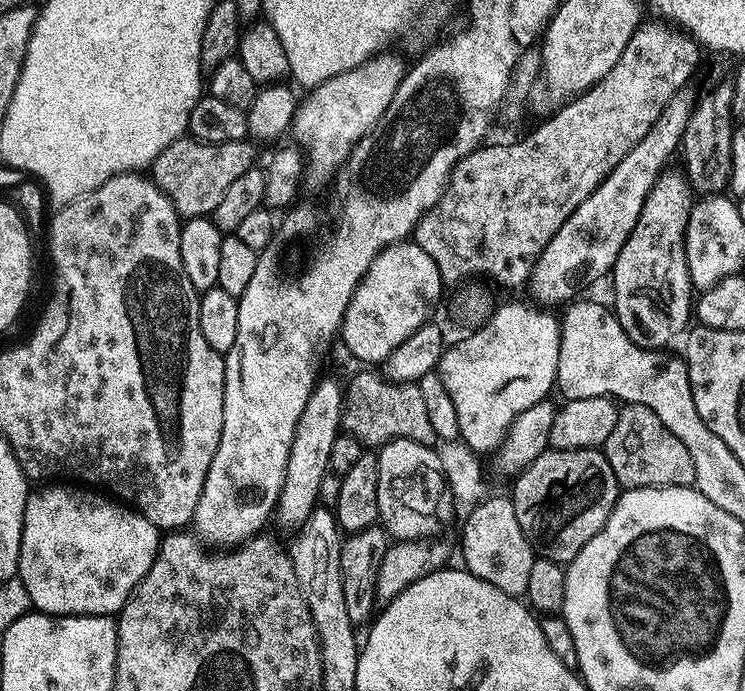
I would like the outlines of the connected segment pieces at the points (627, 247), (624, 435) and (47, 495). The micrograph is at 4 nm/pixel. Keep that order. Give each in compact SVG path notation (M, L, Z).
M671 170L661 172L642 206L642 214L634 230L626 238L616 264L610 271L613 304L611 307L614 309L616 321L627 334L628 341L638 348L664 348L680 331L683 333L689 327L688 316L690 320L690 313L694 308L694 285L688 278L688 263L684 261L684 227L688 224L688 215L692 212L694 200L693 197L688 197L688 192L690 193L690 185L681 173L679 176Z
M624 404L619 409L618 422L614 422L614 430L610 430L610 438L606 438L602 451L621 489L687 488L696 483L690 450L686 450L686 446L682 446L666 426L662 426L654 410L641 404Z
M52 482L47 486L40 486L37 490L29 491L26 510L24 511L24 529L22 530L22 542L20 543L20 566L18 578L26 586L26 594L30 594L32 608L37 612L47 612L50 616L112 616L119 613L120 609L128 601L140 584L140 579L148 573L156 551L160 548L161 533L140 512L101 494L96 490L89 490L84 486L73 486L68 482Z

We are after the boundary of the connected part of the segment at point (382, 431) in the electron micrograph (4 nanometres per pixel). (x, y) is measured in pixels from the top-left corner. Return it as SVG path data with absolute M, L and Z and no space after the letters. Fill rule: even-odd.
M360 370L344 393L342 428L347 435L358 438L365 446L383 446L389 440L413 440L429 446L437 443L434 426L426 415L419 383L396 383L376 370Z

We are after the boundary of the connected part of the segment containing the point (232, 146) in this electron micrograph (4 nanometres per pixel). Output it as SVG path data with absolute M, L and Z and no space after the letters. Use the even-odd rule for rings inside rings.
M191 138L175 140L152 161L150 178L164 191L181 217L208 216L215 213L226 189L257 163L256 148L251 142L248 138L221 144L203 144Z

